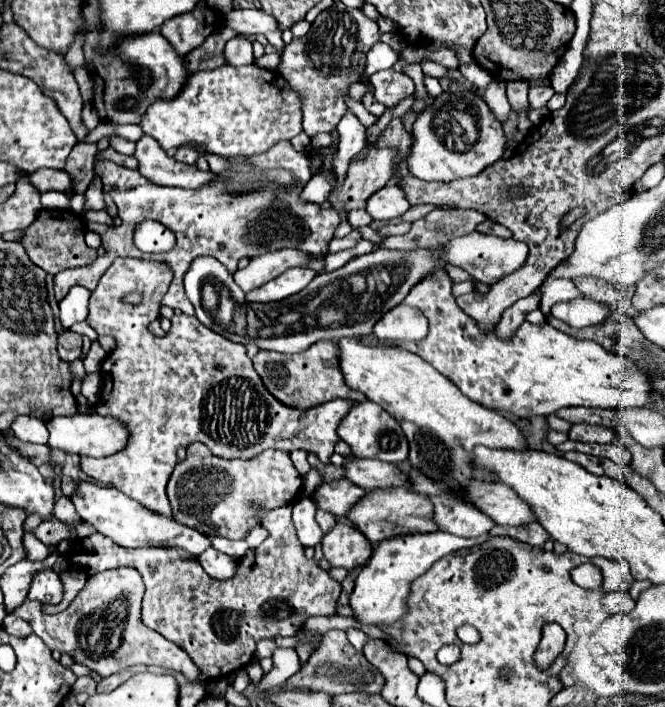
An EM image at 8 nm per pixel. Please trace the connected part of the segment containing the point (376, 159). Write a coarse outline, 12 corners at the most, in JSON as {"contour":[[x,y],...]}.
{"contour":[[367,146],[327,198],[337,212],[365,208],[391,180],[395,150]]}

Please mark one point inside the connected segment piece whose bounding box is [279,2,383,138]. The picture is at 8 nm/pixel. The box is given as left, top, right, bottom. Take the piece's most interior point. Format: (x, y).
(321, 65)

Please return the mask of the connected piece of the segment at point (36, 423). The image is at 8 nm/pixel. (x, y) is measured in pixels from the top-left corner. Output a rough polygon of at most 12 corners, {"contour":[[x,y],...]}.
{"contour":[[21,415],[11,424],[23,442],[47,444],[45,424]]}

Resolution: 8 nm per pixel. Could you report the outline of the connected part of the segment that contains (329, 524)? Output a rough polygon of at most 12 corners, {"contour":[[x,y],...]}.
{"contour":[[317,510],[315,520],[323,532],[335,526],[335,516],[325,510]]}

